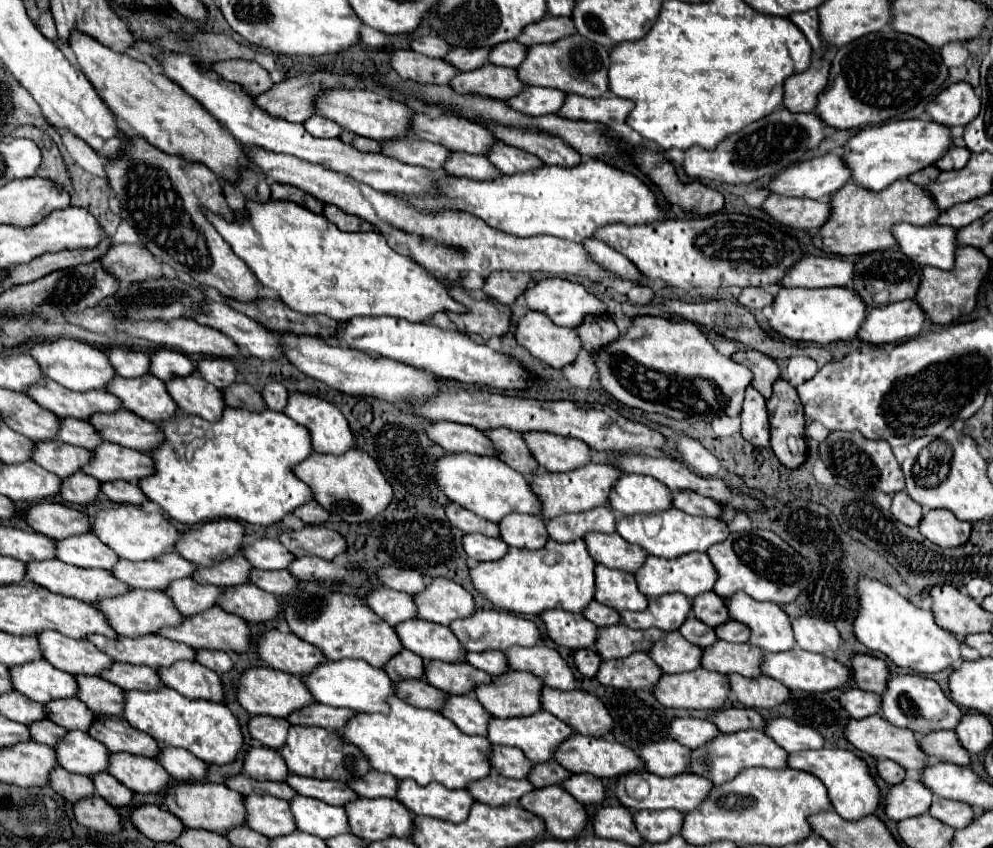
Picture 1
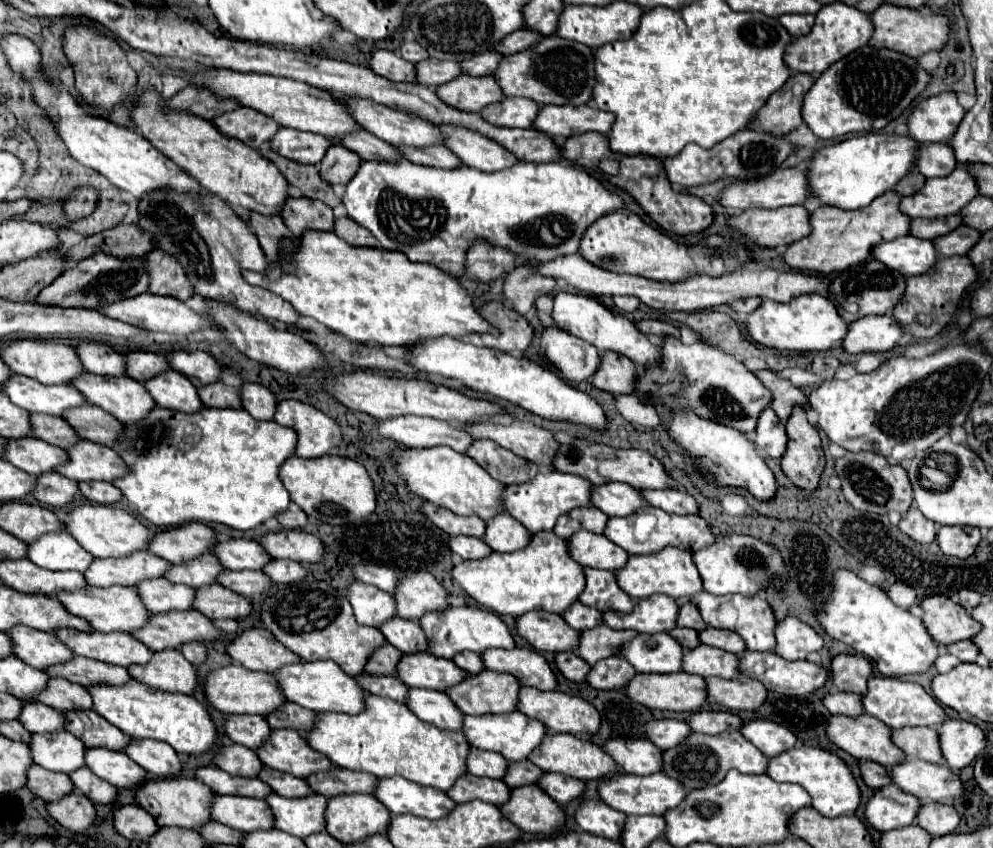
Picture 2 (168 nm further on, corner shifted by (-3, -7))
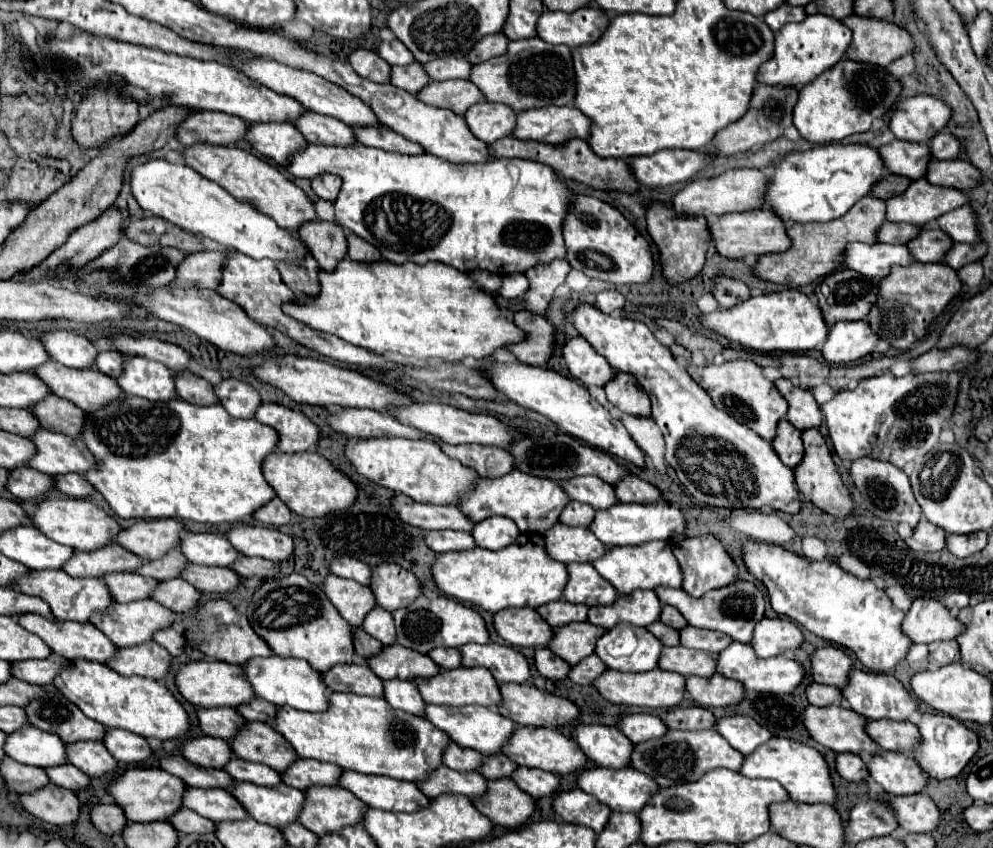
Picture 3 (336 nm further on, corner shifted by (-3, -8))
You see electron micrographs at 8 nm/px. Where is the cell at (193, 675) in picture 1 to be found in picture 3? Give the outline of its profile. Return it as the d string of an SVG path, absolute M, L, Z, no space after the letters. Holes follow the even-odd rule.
M154 641L134 647L122 647L112 659L108 659L108 665L120 675L140 675L156 681L164 679L164 675L168 673L168 663L170 653L164 651L164 647L158 647L158 643Z

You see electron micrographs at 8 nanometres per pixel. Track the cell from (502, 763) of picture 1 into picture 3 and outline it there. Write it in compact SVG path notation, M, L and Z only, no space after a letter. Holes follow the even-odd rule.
M452 741L442 753L442 765L454 771L476 771L480 767L480 761L482 761L482 755L478 755L478 751L462 749Z

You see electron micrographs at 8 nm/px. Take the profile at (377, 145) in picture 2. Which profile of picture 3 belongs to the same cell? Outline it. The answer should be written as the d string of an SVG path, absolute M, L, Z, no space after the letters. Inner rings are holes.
M314 111L302 113L298 119L292 121L292 125L304 135L308 143L322 143L322 145L356 143L352 129L346 123Z

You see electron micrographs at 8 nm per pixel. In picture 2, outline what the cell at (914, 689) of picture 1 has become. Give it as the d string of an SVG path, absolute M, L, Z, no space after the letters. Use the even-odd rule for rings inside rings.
M874 676L868 682L868 694L862 698L864 710L888 724L892 730L900 730L906 726L940 726L946 722L944 708L936 702L934 696L930 696L920 684L916 682L904 682L898 678L886 678L886 676Z

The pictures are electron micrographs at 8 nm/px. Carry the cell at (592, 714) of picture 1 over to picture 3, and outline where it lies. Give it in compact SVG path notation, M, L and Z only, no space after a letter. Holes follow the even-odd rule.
M502 683L500 695L502 703L498 705L498 713L514 719L516 725L558 727L570 723L580 713L580 709L568 699L540 691L532 683Z

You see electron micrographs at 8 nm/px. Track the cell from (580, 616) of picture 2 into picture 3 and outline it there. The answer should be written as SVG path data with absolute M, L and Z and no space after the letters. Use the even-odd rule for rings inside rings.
M564 599L558 601L550 601L544 607L536 609L542 619L550 625L550 627L560 627L566 623L574 623L574 621L586 621L588 615L588 607L582 603L568 603Z

